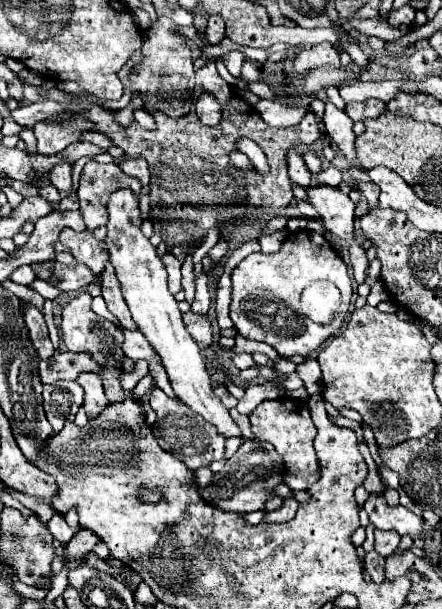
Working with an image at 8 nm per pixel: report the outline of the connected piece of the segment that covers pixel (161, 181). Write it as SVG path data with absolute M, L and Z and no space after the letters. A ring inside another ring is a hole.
M211 62L195 72L195 92L213 94L219 104L223 118L217 126L205 126L199 122L194 104L185 118L171 120L165 114L155 112L153 118L157 122L157 130L145 130L137 122L121 128L115 122L115 112L103 110L99 106L91 106L89 110L79 110L71 98L63 90L51 90L45 96L39 96L37 86L25 86L25 98L19 102L21 106L31 106L43 100L55 100L67 106L67 112L61 116L69 116L71 112L81 112L89 120L95 122L97 130L107 134L115 146L123 148L123 152L131 158L145 158L151 172L151 190L149 200L151 208L169 208L169 206L289 206L293 200L293 186L287 176L287 150L297 148L301 144L313 144L319 134L319 120L313 112L307 112L297 126L291 128L271 128L263 122L259 112L245 102L231 86L219 76L217 66ZM251 138L261 146L267 156L269 172L261 174L257 170L237 170L229 162L231 150L237 150L237 140Z

